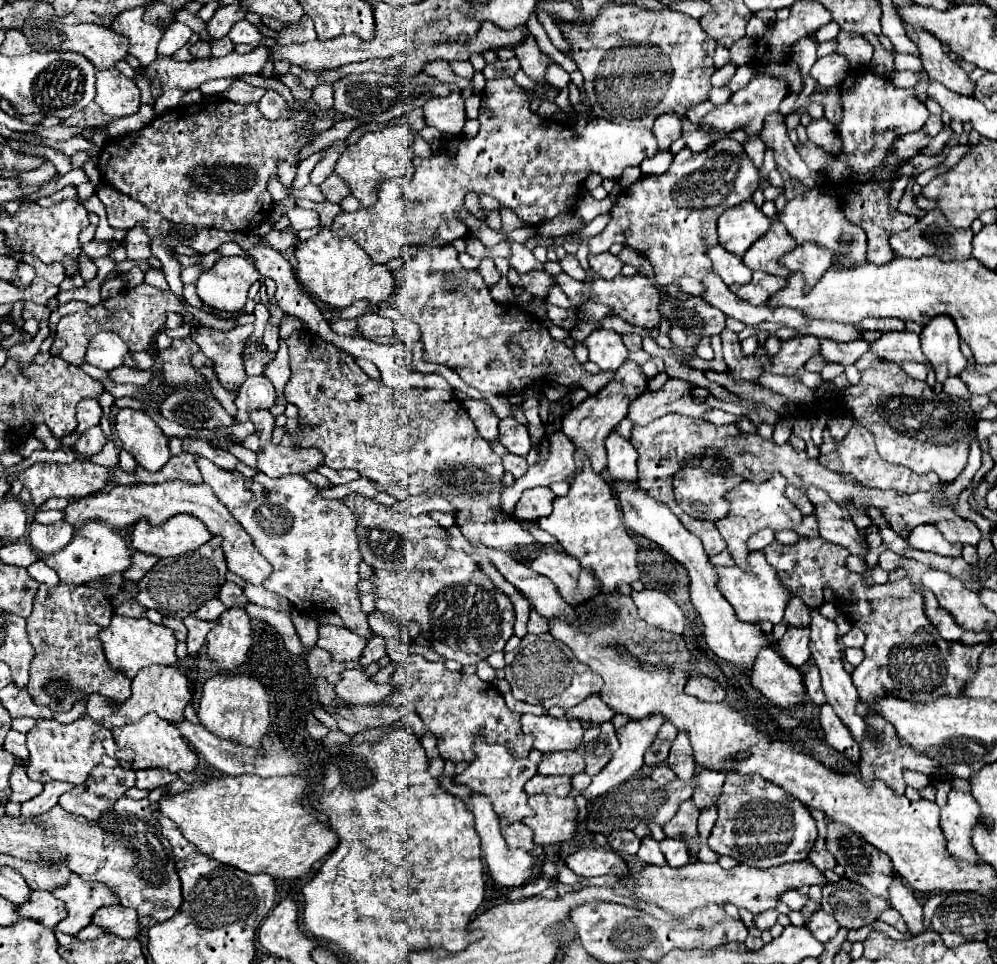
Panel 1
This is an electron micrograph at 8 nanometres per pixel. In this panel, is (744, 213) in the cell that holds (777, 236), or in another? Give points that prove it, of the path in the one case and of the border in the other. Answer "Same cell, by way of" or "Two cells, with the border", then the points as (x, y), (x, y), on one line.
Two cells, with the border (742, 257), (744, 257), (745, 252), (747, 252), (747, 250), (755, 242), (757, 242), (759, 238), (762, 238), (767, 232), (769, 232), (773, 220)

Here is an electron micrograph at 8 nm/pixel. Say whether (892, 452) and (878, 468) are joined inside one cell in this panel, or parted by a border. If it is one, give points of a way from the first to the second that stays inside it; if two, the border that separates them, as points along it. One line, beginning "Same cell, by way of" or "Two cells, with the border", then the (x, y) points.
Two cells, with the border (863, 426), (874, 436), (877, 452), (883, 460), (894, 465), (905, 466), (905, 468), (909, 468), (909, 470), (913, 470), (917, 474), (926, 473)

